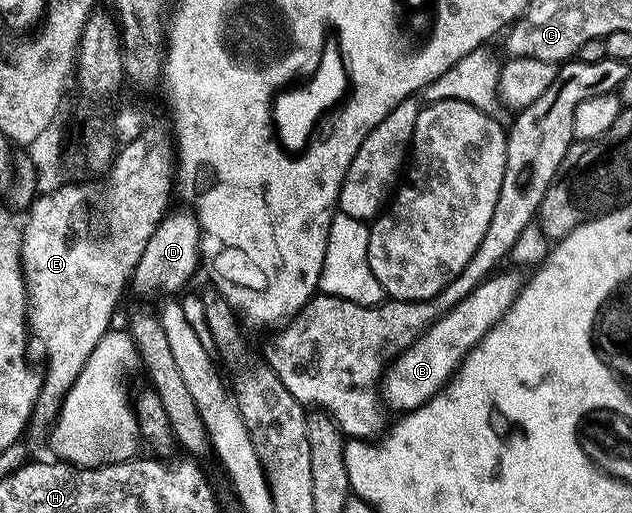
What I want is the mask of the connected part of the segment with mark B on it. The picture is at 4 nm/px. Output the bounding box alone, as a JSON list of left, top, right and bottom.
[381,272,525,411]

